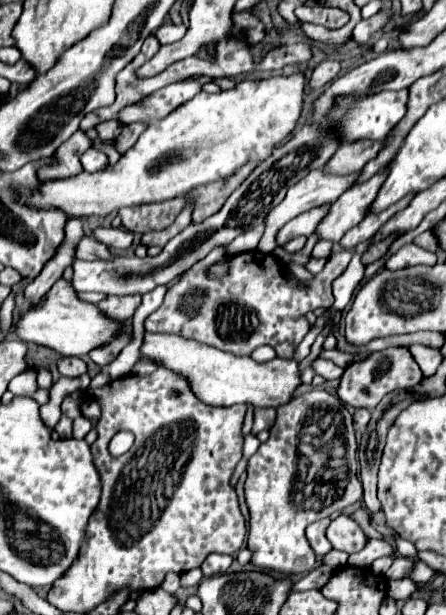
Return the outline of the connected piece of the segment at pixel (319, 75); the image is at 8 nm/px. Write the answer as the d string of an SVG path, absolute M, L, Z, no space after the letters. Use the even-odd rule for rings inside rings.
M336 60L322 62L320 66L314 68L308 86L312 86L312 88L324 88L324 86L328 86L338 74L340 74L340 62L336 62Z

